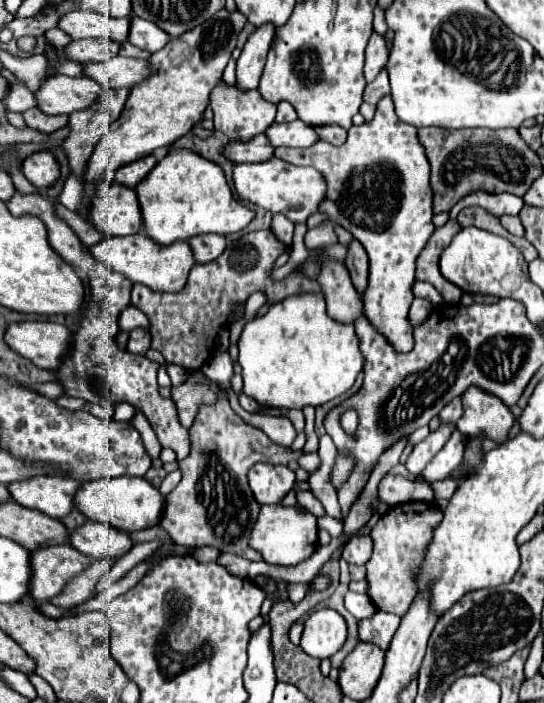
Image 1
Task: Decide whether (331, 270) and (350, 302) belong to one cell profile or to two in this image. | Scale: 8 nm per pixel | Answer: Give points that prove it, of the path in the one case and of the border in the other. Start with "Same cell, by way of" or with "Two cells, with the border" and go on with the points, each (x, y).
Same cell, by way of (334, 289)

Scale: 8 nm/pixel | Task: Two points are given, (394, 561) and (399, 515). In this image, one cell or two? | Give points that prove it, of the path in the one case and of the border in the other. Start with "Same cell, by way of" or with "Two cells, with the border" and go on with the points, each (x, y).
Same cell, by way of (392, 528)

